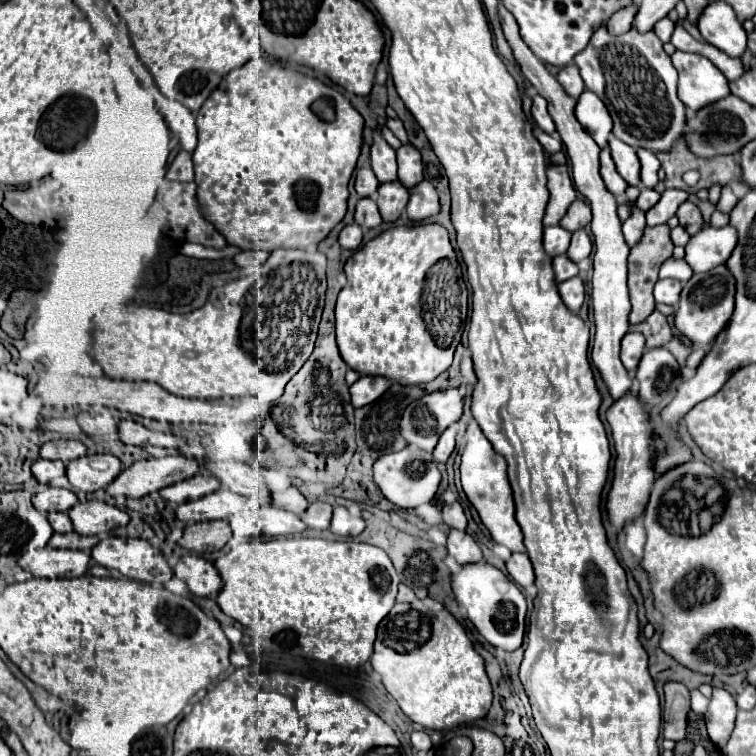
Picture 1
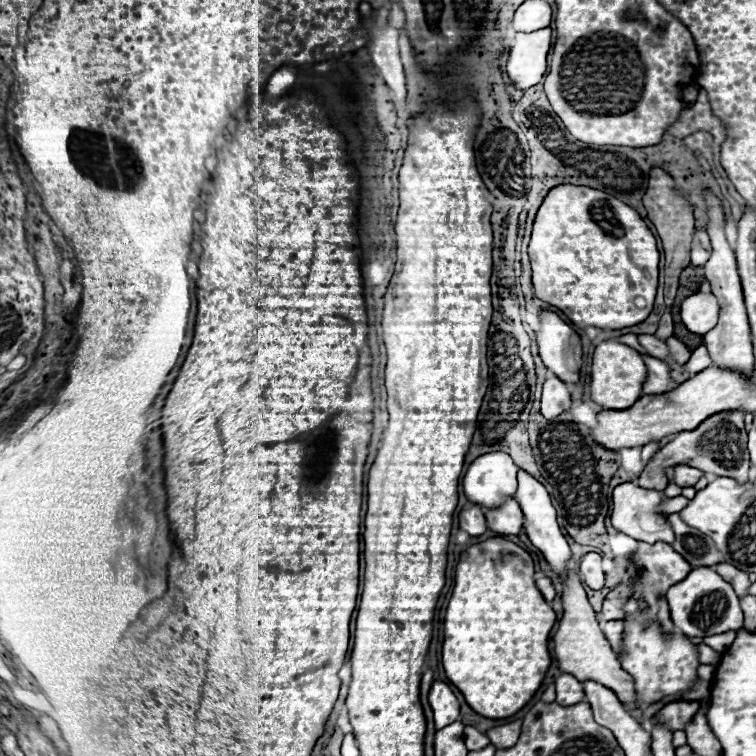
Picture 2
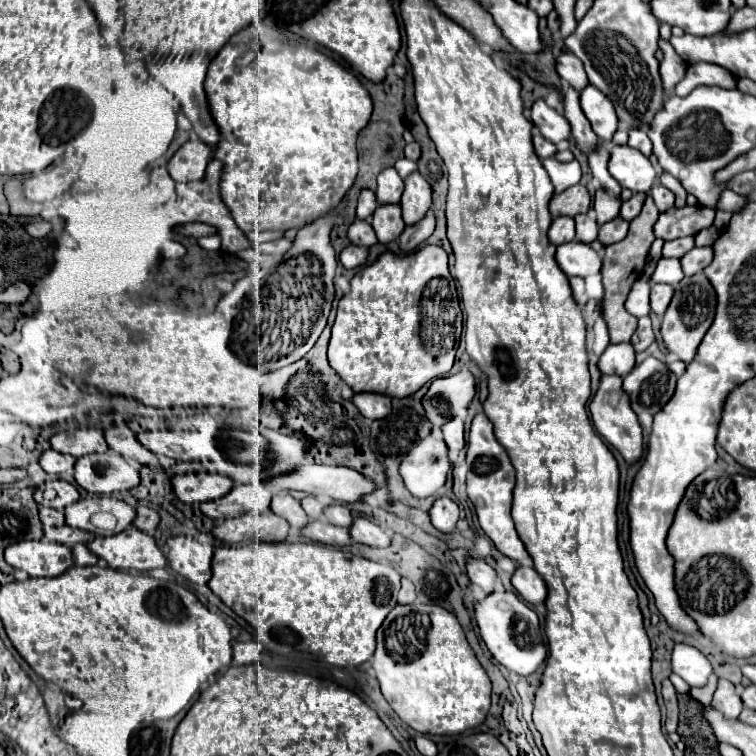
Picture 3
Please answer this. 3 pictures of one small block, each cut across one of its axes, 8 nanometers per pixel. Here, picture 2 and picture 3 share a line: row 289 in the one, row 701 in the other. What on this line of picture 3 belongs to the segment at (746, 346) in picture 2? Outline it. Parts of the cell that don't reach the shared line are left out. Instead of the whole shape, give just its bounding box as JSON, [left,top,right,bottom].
[710,680,742,720]

